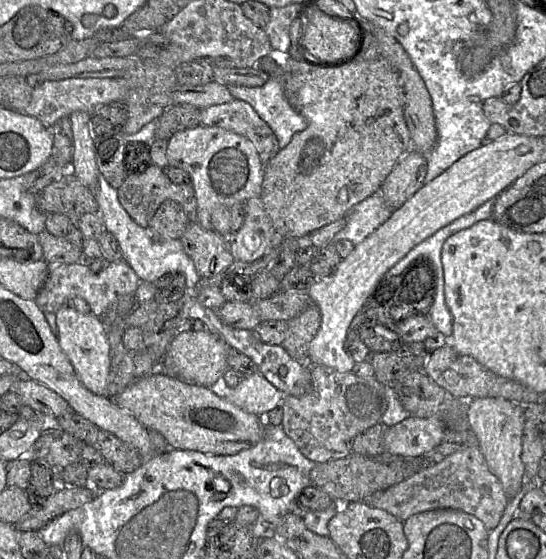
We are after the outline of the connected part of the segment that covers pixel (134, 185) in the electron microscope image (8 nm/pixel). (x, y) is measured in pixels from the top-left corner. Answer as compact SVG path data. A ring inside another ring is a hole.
M152 164L143 173L128 174L117 189L118 199L129 216L141 227L146 228L159 206L166 200L181 205L190 222L196 222L197 199L192 184L176 184L164 173L163 168Z

